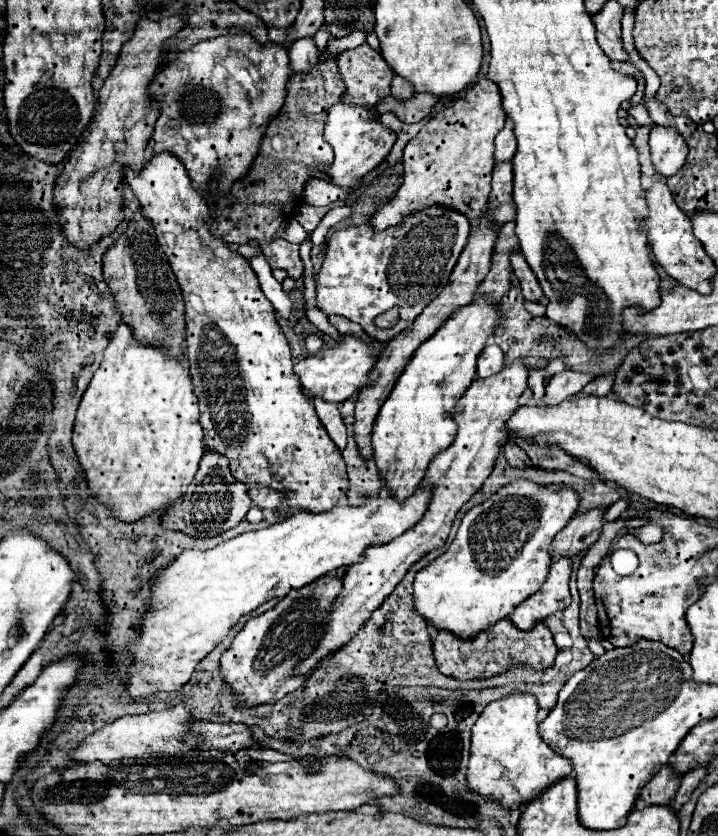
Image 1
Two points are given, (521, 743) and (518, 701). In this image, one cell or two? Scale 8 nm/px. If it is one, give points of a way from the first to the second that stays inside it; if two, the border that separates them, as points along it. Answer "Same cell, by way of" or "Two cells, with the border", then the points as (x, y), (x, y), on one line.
Same cell, by way of (522, 732)

